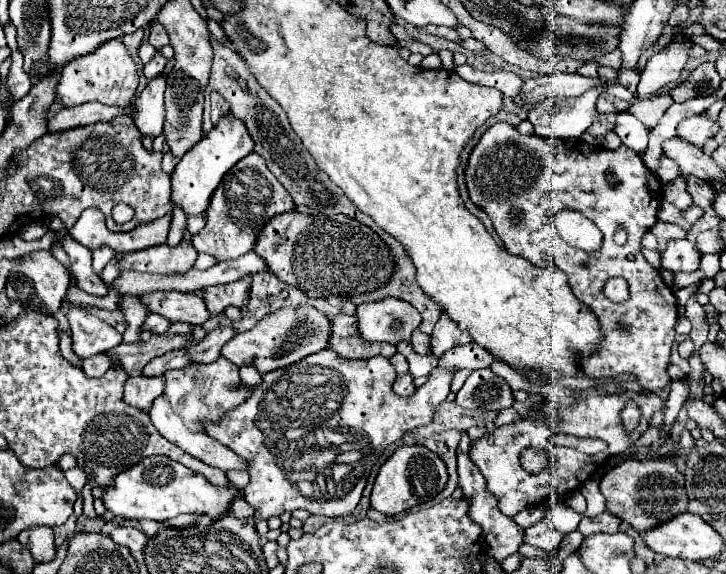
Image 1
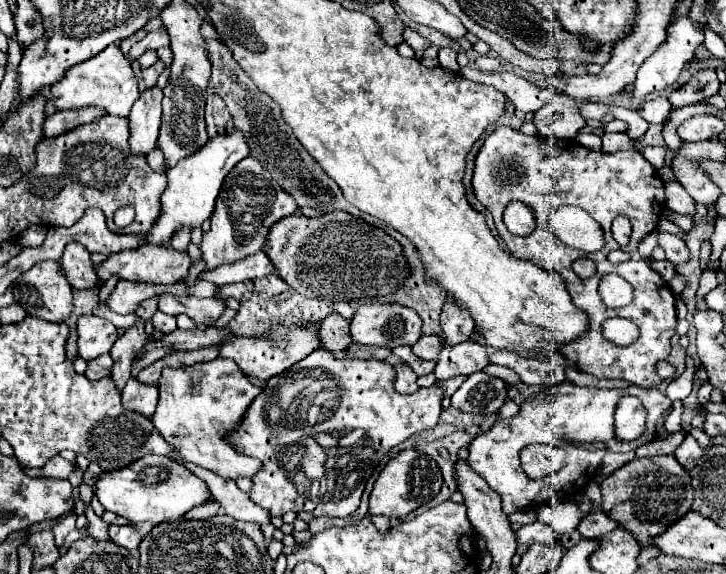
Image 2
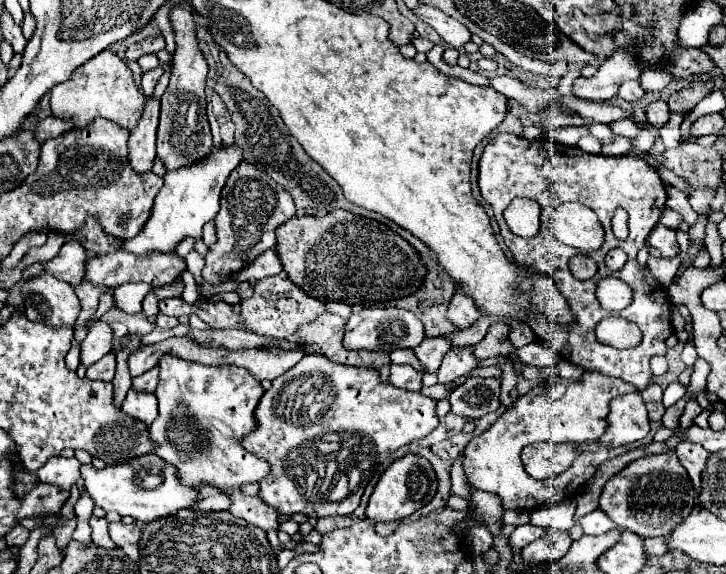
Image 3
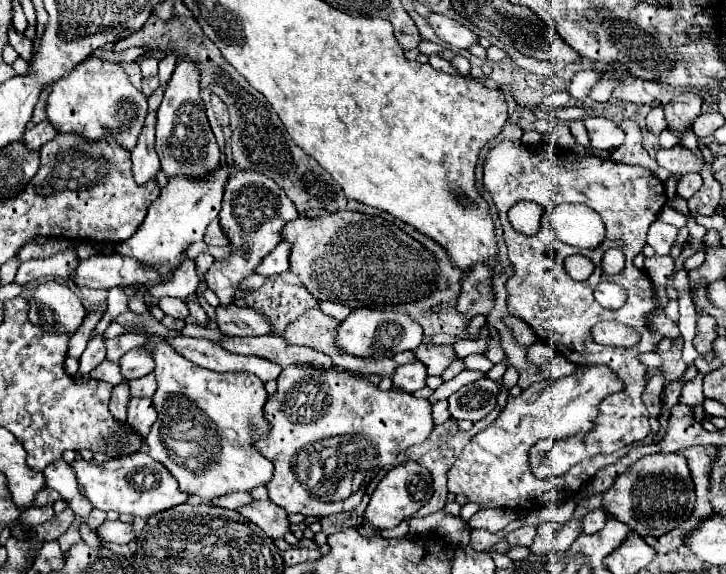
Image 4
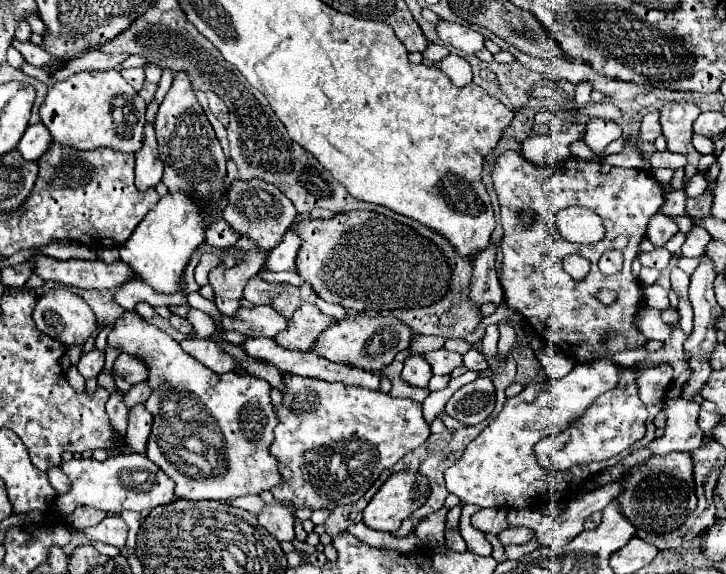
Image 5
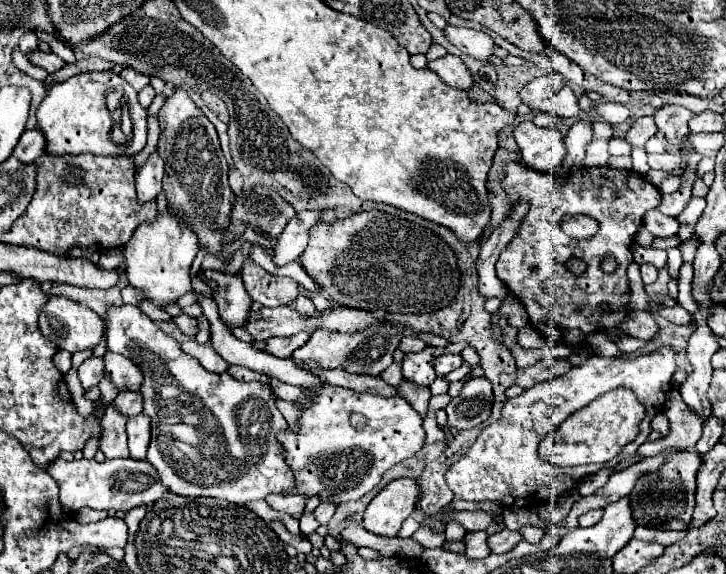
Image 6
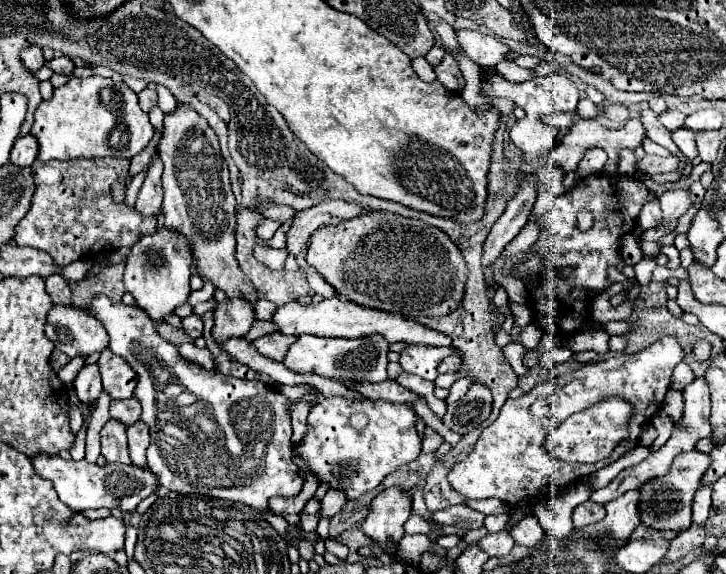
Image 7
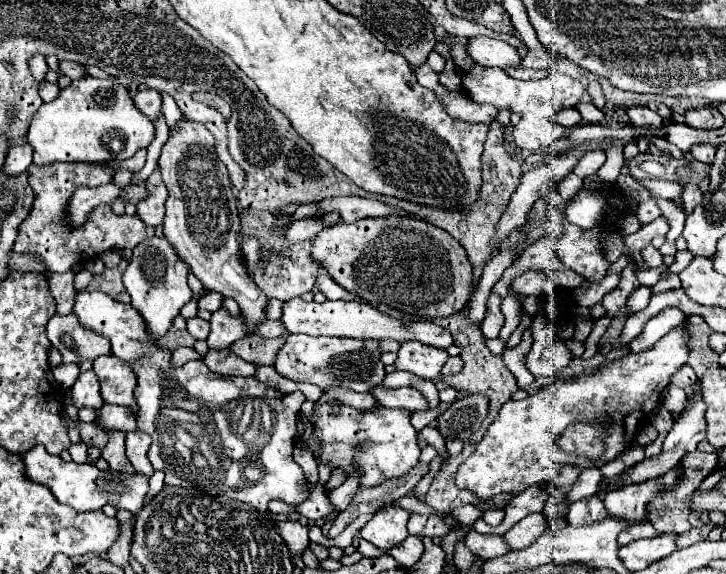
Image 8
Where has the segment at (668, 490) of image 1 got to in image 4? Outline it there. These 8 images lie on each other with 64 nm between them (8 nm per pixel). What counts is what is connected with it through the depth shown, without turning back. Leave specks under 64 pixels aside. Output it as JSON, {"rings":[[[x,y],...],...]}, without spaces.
{"rings":[[[680,454],[644,456],[624,474],[620,474],[612,488],[604,492],[604,510],[616,516],[620,522],[628,524],[640,536],[662,536],[678,528],[690,518],[694,504],[694,482],[688,470],[688,462]]]}

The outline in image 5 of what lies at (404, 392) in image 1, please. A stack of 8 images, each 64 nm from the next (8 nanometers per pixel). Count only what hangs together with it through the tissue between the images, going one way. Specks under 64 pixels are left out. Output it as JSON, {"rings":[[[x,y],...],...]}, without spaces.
{"rings":[[[412,354],[404,360],[404,370],[400,374],[412,386],[428,386],[432,378],[432,368],[422,354]]]}

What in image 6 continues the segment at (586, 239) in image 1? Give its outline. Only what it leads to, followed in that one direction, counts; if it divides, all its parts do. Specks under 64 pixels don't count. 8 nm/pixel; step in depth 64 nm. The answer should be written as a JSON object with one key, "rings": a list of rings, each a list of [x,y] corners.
{"rings":[[[590,216],[566,218],[566,220],[564,220],[564,230],[566,230],[570,236],[584,238],[584,236],[590,236],[590,234],[596,232],[596,220],[590,218]]]}

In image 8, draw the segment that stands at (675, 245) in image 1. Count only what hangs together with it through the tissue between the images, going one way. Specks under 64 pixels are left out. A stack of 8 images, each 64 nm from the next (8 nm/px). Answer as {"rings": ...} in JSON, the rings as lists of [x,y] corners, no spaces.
{"rings":[[[642,202],[640,206],[638,206],[638,220],[640,220],[640,224],[648,224],[648,222],[652,222],[652,220],[656,220],[658,216],[660,216],[660,208],[656,206],[656,202]]]}

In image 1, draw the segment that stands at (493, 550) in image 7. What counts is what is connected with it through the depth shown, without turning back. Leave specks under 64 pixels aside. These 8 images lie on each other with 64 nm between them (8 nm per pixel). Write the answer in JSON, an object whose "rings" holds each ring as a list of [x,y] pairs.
{"rings":[[[542,518],[540,522],[528,526],[524,530],[524,542],[532,544],[544,552],[558,552],[562,534],[552,526],[552,522],[548,518]]]}

